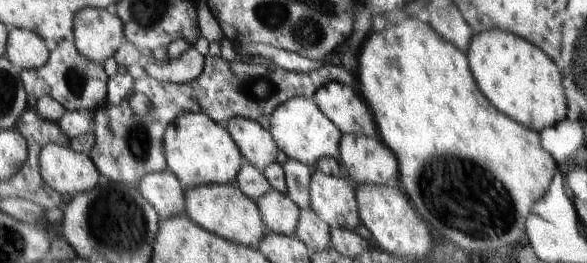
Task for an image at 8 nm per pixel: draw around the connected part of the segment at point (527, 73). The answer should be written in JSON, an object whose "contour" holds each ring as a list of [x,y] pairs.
{"contour":[[[501,29],[485,30],[472,36],[466,57],[484,97],[515,122],[541,132],[565,118],[568,104],[561,73],[551,58],[533,43]]]}

